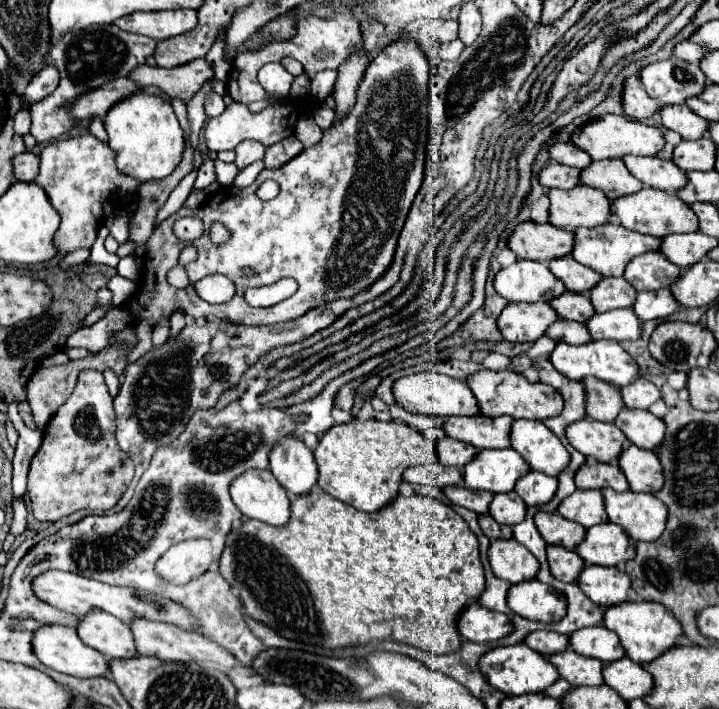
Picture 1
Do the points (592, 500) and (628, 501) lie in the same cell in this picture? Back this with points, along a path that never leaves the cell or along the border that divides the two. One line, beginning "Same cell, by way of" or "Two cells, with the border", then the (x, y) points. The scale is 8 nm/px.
Two cells, with the border (601, 490), (604, 500), (604, 507), (606, 513), (608, 514), (609, 522)

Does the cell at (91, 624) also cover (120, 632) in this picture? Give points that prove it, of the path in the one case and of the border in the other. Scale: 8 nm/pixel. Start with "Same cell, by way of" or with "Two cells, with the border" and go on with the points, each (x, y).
Same cell, by way of (102, 622)

